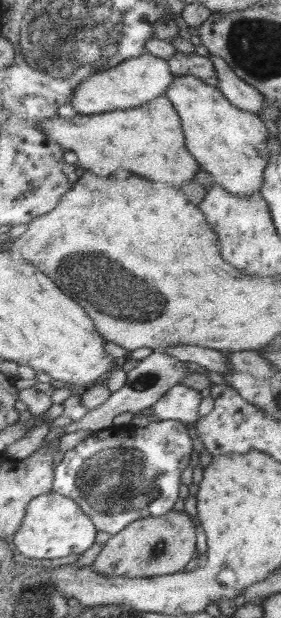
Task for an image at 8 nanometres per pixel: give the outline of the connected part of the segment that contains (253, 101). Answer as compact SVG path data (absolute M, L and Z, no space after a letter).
M210 54L208 57L210 63L217 74L216 89L227 99L228 103L239 109L251 112L257 117L258 111L263 107L263 96L259 94L251 85L243 82L233 71L224 63L223 59Z

